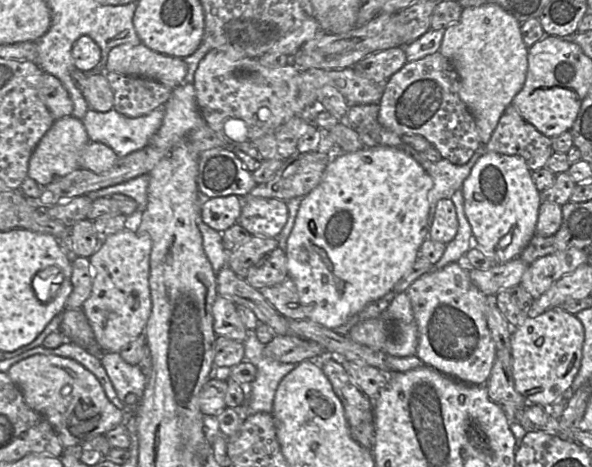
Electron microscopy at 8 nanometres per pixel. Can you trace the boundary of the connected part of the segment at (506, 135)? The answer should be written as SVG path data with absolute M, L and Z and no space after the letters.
M512 104L501 115L485 147L488 152L521 156L531 172L544 168L554 152L551 138L525 121Z

